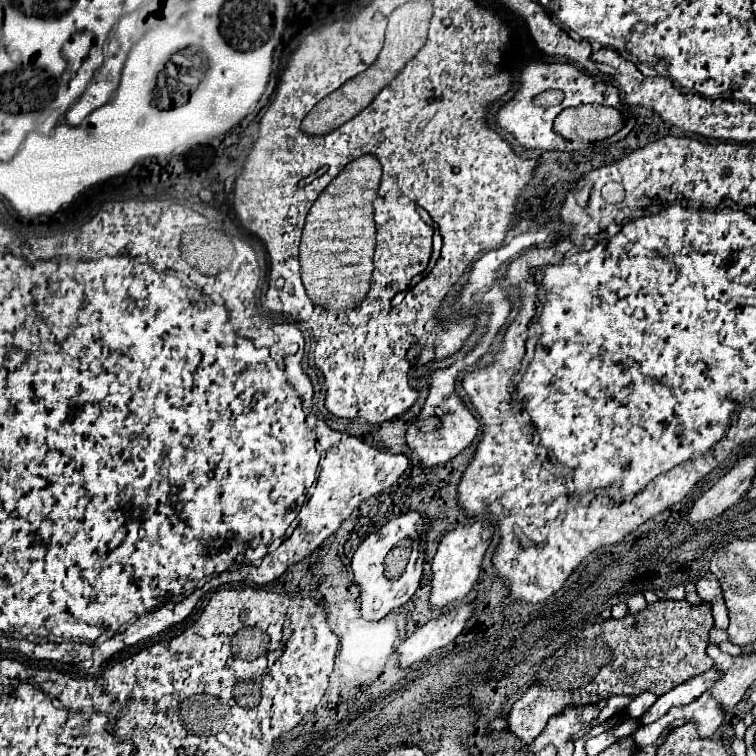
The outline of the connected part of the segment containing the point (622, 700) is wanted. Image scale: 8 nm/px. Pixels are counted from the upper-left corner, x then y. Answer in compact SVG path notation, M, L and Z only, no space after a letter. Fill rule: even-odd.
M613 696L613 698L609 698L607 704L605 704L605 708L603 708L603 712L601 712L601 720L605 720L605 718L609 718L609 716L621 712L621 710L625 710L629 706L629 702L631 702L629 696Z

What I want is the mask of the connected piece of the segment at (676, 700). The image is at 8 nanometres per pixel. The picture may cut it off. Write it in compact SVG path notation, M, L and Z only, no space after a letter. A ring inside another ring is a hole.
M713 668L713 670L709 670L709 672L705 672L705 674L697 676L697 678L691 678L691 680L687 680L687 682L675 686L675 688L669 690L667 694L659 696L659 700L657 700L645 714L643 714L641 724L655 722L659 716L667 714L667 710L669 710L671 706L679 706L679 704L693 702L699 694L707 692L707 688L711 686L711 682L713 682L715 678L719 678L719 674L717 674L715 668Z

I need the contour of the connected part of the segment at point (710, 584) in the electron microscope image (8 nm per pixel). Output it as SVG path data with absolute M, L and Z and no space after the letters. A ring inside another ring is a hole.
M713 574L701 578L695 586L697 586L697 594L699 594L701 600L705 600L705 602L715 602L715 598L721 596L719 580L717 580Z

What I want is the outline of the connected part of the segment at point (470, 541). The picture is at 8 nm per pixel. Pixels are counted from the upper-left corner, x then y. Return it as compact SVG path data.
M473 522L473 524L463 524L455 530L451 530L437 548L437 554L431 562L431 594L429 594L429 606L433 610L443 610L449 604L461 602L469 590L473 588L473 584L479 578L479 570L481 570L481 560L483 554L489 546L489 538L485 538L485 528L481 522Z

